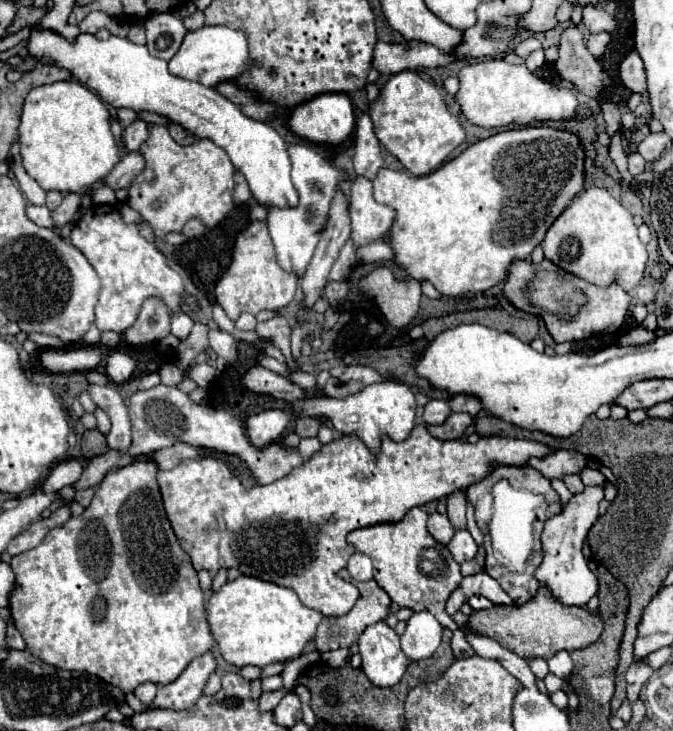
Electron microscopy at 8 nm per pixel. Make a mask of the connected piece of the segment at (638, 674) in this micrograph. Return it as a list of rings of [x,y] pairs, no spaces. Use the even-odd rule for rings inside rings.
[[[636,658],[636,660],[630,664],[630,668],[628,668],[628,672],[626,672],[628,700],[630,700],[630,702],[634,702],[634,700],[638,698],[642,686],[650,680],[652,672],[654,672],[654,670],[644,662],[644,658]]]

